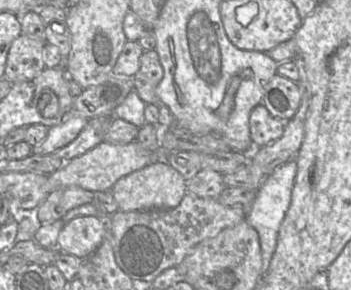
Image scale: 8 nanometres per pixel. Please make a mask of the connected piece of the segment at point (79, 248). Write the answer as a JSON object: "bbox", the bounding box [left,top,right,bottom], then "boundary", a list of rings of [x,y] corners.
{"bbox":[57,216,104,258],"boundary":[[[79,216],[64,225],[58,235],[57,248],[78,258],[87,258],[96,251],[104,237],[104,220]]]}

